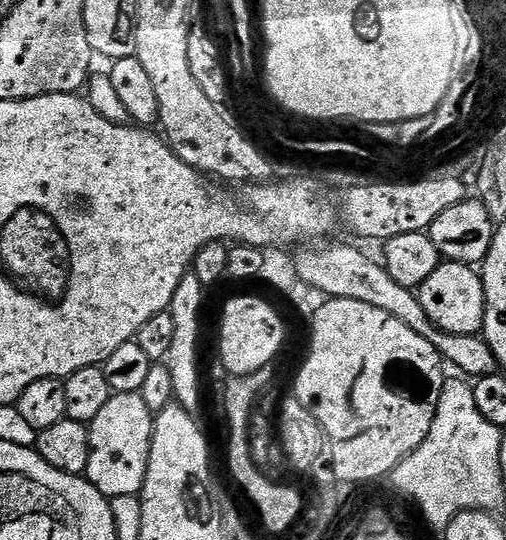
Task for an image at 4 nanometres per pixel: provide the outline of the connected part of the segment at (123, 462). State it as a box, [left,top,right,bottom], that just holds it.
[85,393,155,500]

